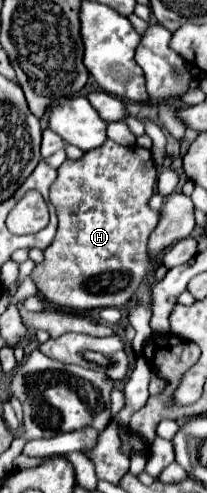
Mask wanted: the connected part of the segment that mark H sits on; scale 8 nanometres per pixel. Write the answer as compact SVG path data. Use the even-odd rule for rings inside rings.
M110 139L102 147L84 153L80 159L66 159L60 165L58 177L50 187L50 201L58 215L58 231L44 251L44 261L32 271L32 279L48 303L80 311L130 303L146 275L156 269L156 259L148 253L148 237L160 221L160 213L148 205L156 189L156 179L158 171L148 149L138 145L122 147Z

